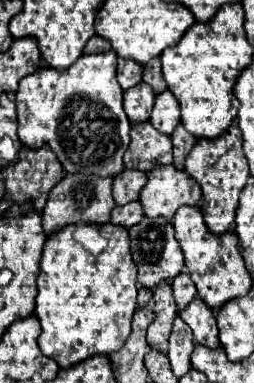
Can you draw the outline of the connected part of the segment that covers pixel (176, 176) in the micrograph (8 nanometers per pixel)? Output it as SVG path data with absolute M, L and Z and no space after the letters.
M173 163L169 167L155 167L147 177L149 181L139 197L147 217L163 215L171 219L181 205L201 203L199 185L187 175L187 171L177 169Z

